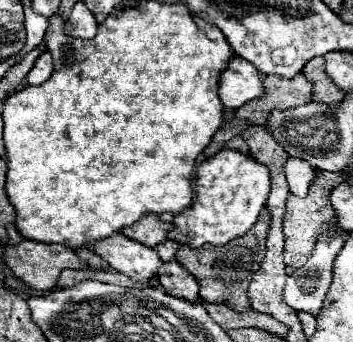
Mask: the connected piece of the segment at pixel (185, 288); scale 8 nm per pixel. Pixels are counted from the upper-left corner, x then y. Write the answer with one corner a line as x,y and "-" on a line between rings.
176,258
170,260
170,262
164,262
158,268
158,280
160,280
164,292
168,292
168,294
184,298
188,302
198,300
198,282
196,282
196,278
192,278
192,274
182,264
178,264

